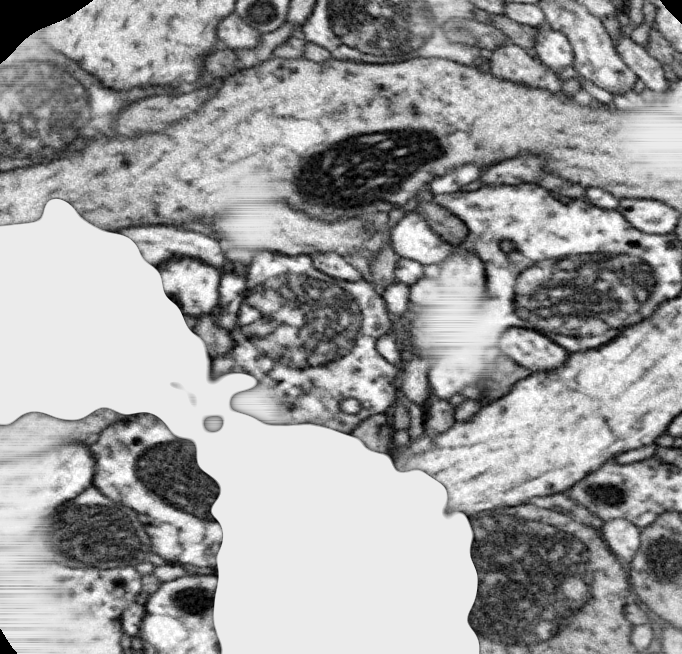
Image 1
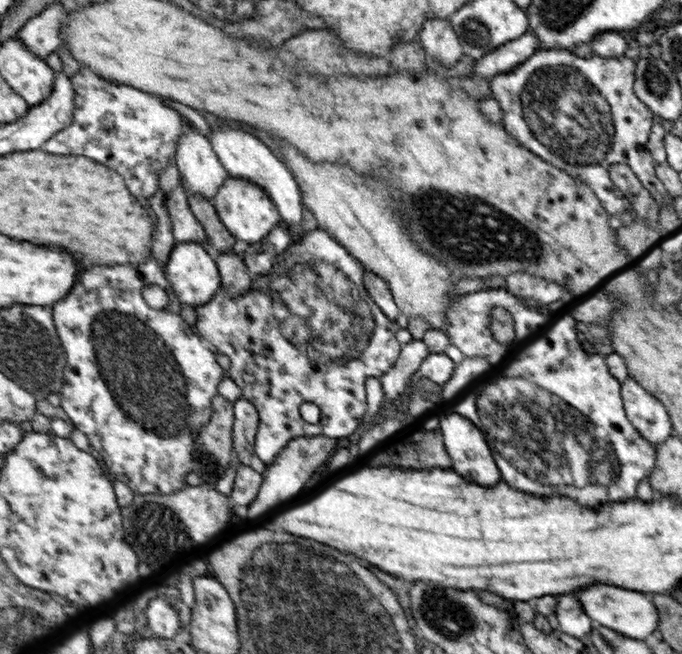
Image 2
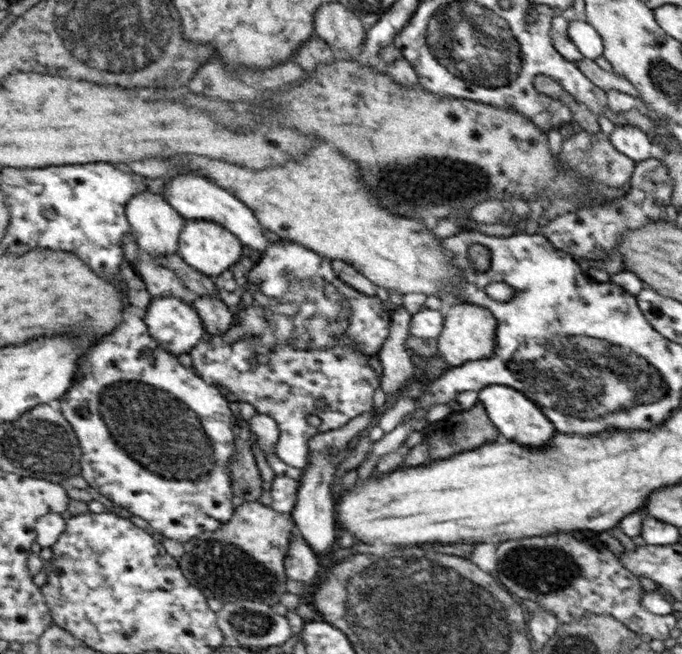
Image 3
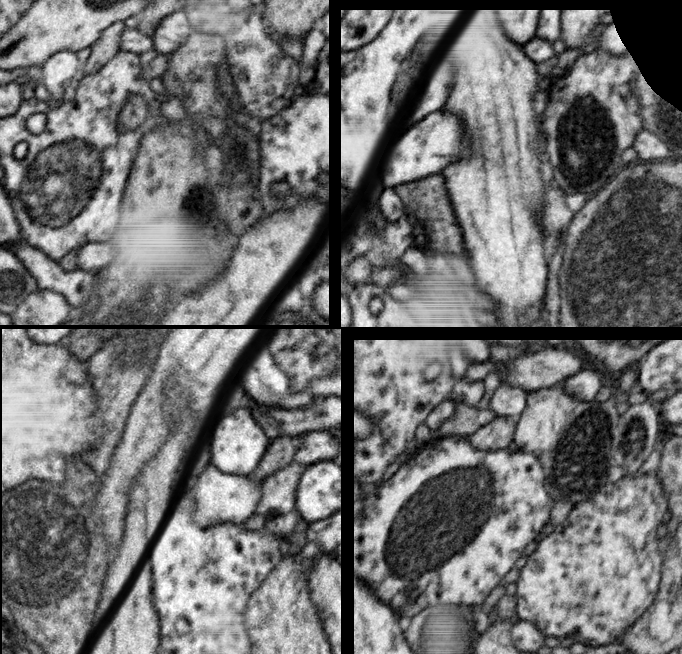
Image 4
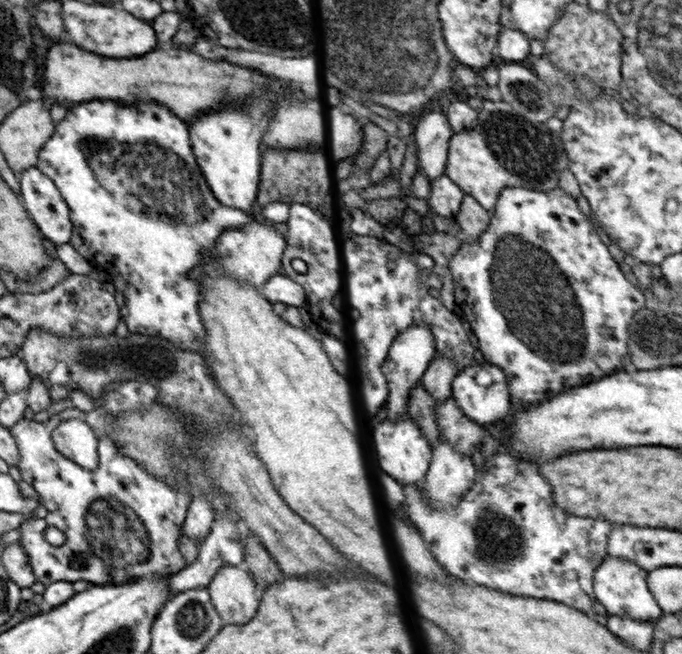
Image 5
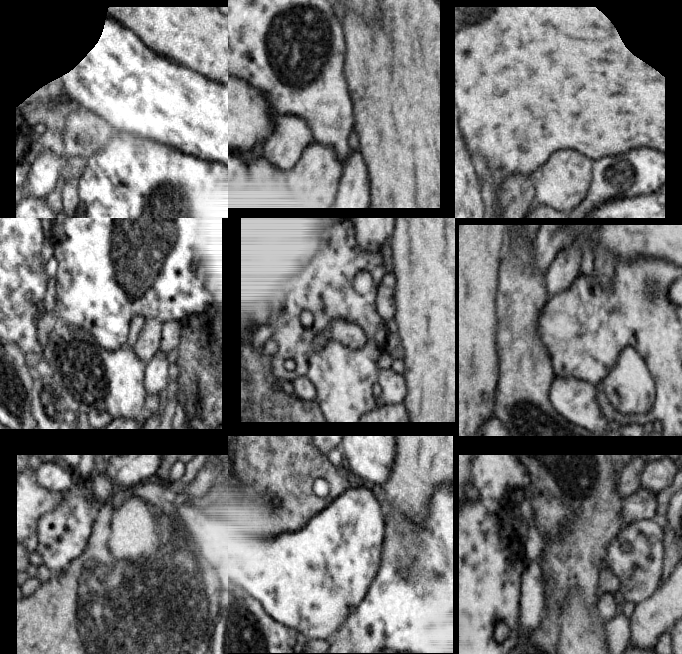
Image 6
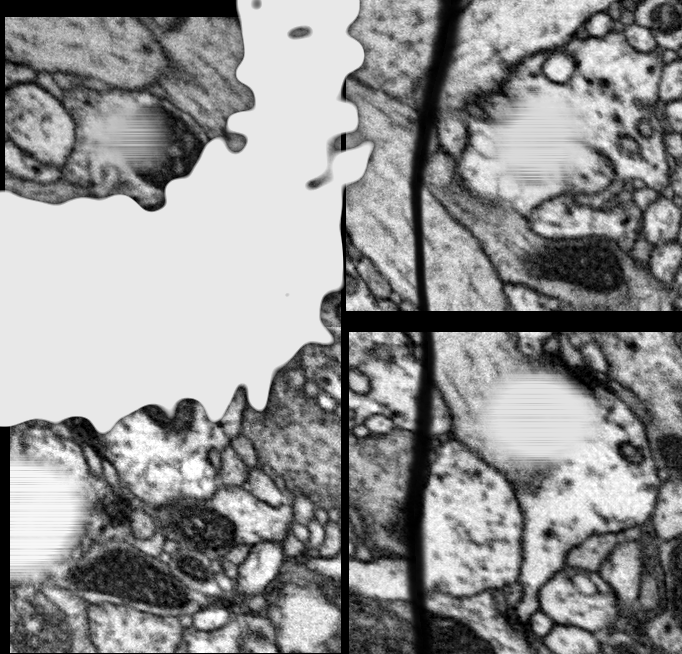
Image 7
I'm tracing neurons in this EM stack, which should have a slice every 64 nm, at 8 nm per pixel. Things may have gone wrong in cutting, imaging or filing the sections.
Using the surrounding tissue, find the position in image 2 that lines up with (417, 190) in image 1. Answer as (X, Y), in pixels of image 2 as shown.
(495, 280)

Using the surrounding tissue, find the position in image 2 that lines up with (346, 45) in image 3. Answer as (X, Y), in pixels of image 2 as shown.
(440, 67)

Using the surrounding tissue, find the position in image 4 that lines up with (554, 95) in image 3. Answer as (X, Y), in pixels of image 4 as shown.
(116, 104)

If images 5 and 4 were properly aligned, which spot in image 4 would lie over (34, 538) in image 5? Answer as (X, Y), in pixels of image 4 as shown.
(27, 107)

